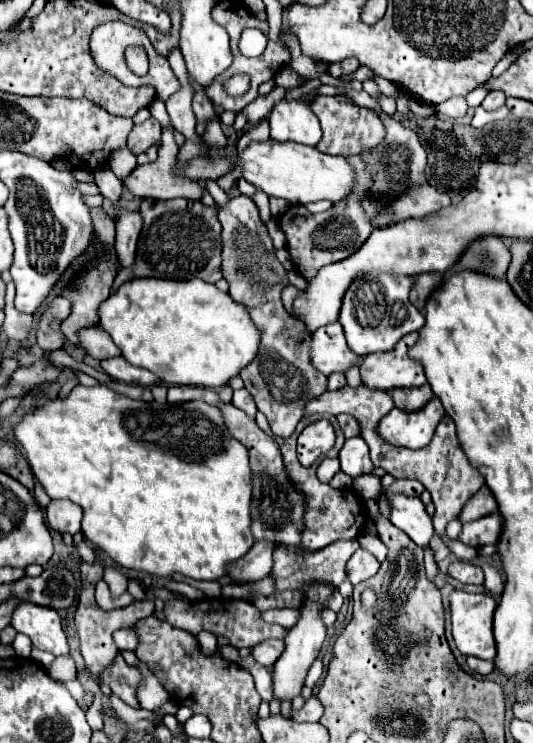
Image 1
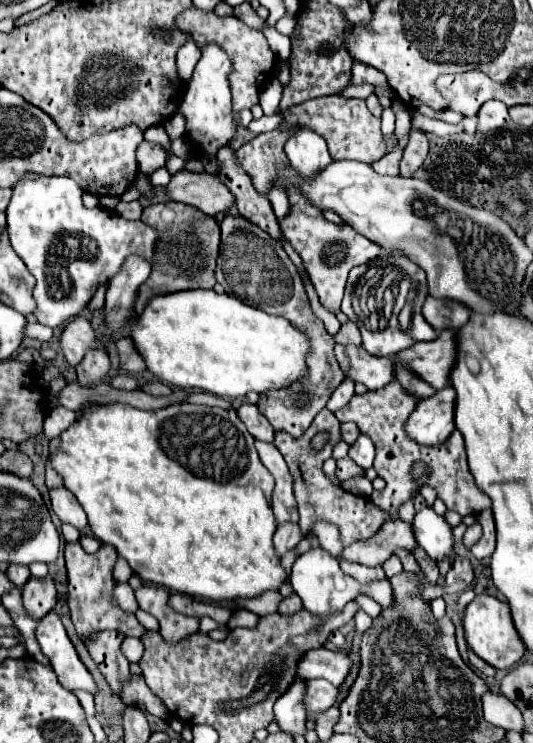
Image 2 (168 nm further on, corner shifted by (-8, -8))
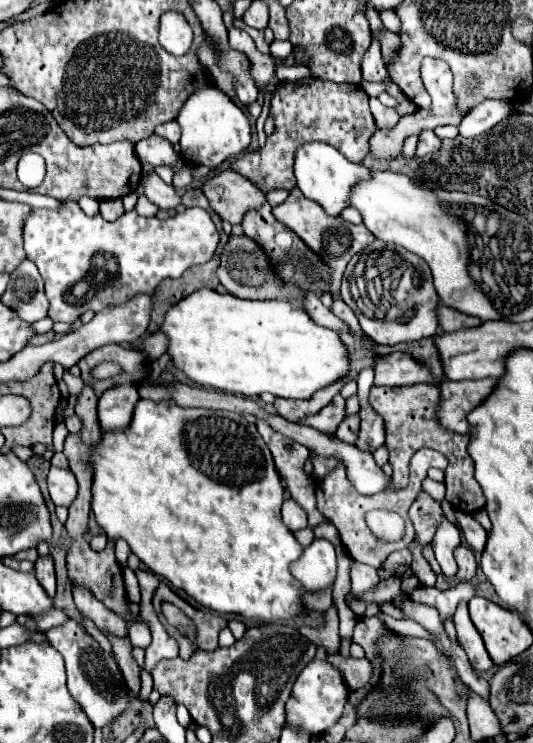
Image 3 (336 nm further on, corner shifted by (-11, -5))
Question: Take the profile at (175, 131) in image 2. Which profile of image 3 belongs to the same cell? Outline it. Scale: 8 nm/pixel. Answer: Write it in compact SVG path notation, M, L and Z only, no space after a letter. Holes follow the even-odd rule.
M172 120L172 122L166 122L166 124L156 126L154 134L166 138L170 144L178 144L178 140L180 140L180 126L176 124L176 120Z

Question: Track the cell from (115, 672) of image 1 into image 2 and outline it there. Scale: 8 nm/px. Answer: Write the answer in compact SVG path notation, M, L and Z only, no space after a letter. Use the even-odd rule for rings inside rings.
M103 631L103 633L95 635L87 645L93 661L99 665L99 671L103 673L109 687L117 695L121 695L123 681L127 681L131 677L129 661L121 653L121 641L123 641L121 633Z

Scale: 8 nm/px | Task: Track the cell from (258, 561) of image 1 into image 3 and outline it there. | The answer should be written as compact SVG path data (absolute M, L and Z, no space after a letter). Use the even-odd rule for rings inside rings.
M286 498L286 500L284 500L282 520L284 520L284 524L286 524L292 532L302 530L302 528L308 526L308 522L306 522L306 510L304 510L298 502L294 502L294 498Z

